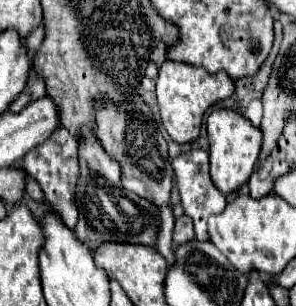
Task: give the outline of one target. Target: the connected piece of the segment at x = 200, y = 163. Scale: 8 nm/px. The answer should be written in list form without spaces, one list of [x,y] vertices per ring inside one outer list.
[[[194,149],[190,153],[182,153],[172,161],[172,169],[174,169],[174,177],[178,177],[178,193],[180,193],[180,203],[184,207],[184,213],[188,217],[192,217],[194,221],[194,231],[196,231],[196,239],[198,241],[206,241],[208,239],[208,231],[206,231],[206,221],[212,213],[220,213],[226,207],[226,197],[218,191],[218,187],[214,187],[210,173],[208,173],[208,151],[204,149]]]

